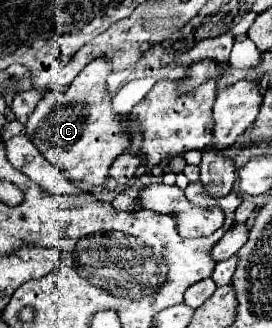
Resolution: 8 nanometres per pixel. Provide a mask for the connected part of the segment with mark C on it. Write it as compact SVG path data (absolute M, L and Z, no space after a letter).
M104 60L90 62L66 92L48 92L48 96L42 96L26 122L26 136L32 144L72 182L104 184L110 164L128 148L128 128L120 124L104 88L108 72L110 66Z

